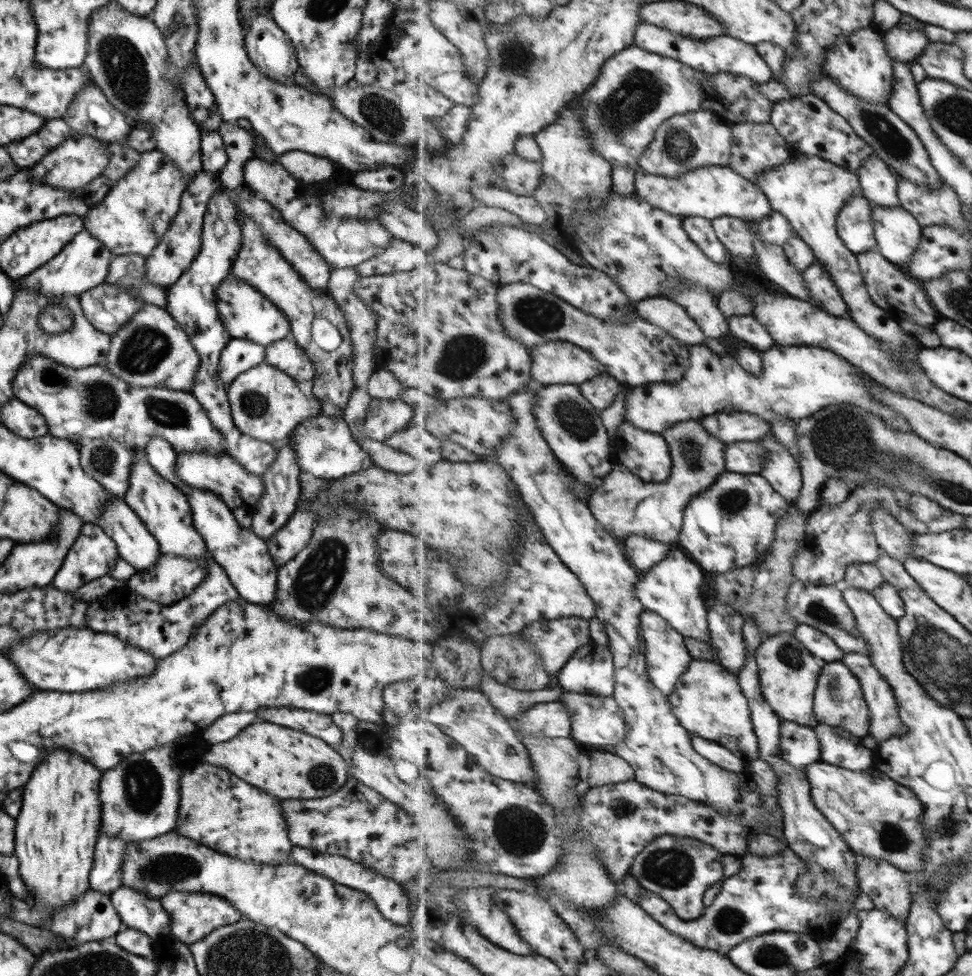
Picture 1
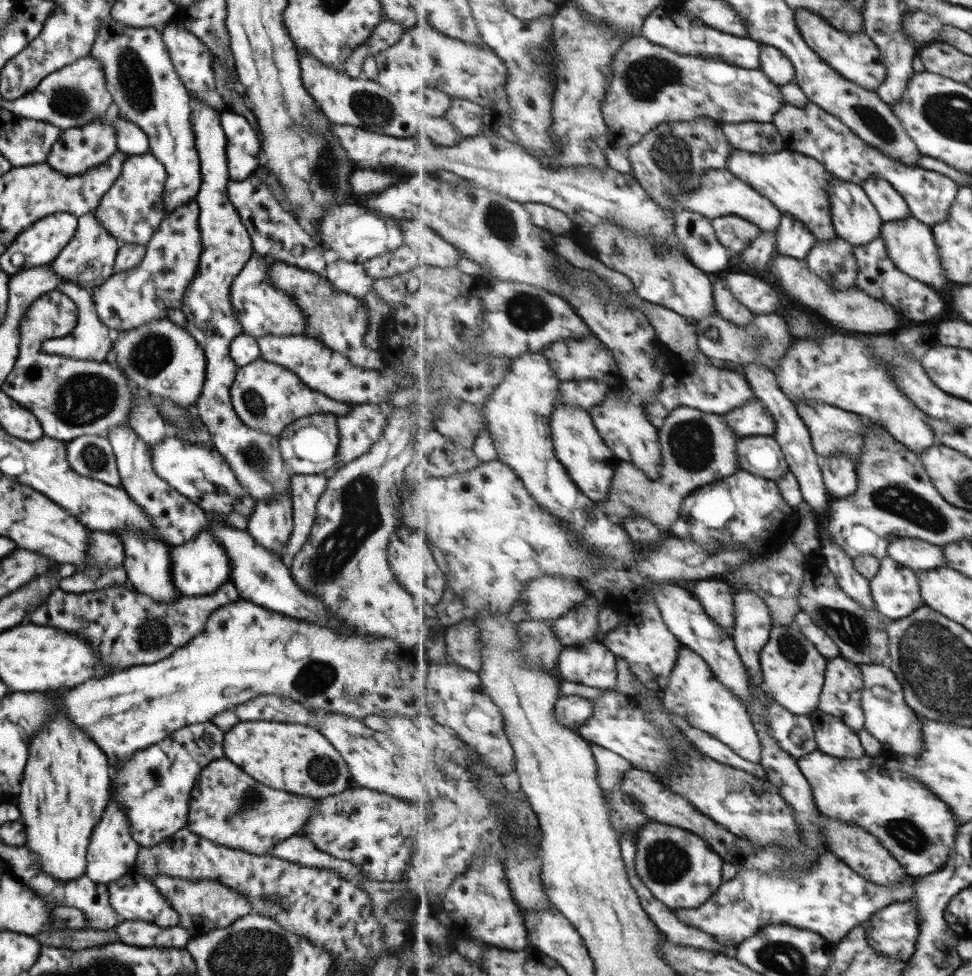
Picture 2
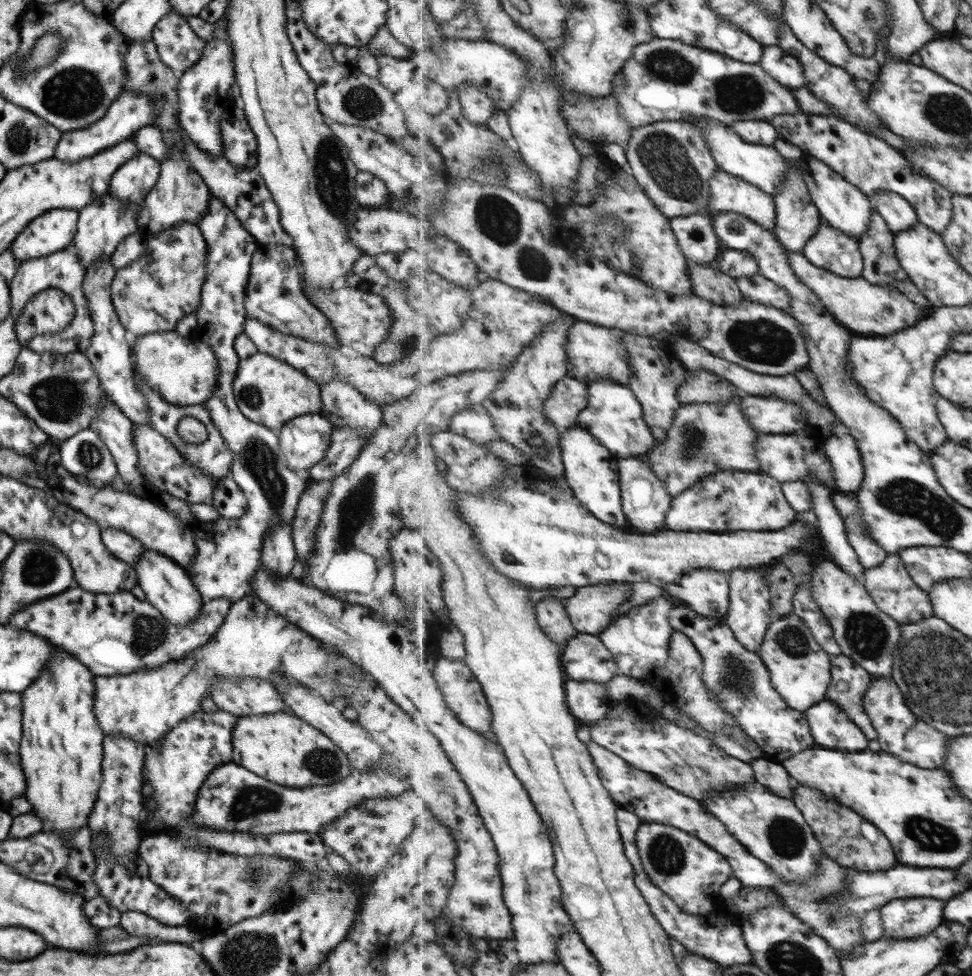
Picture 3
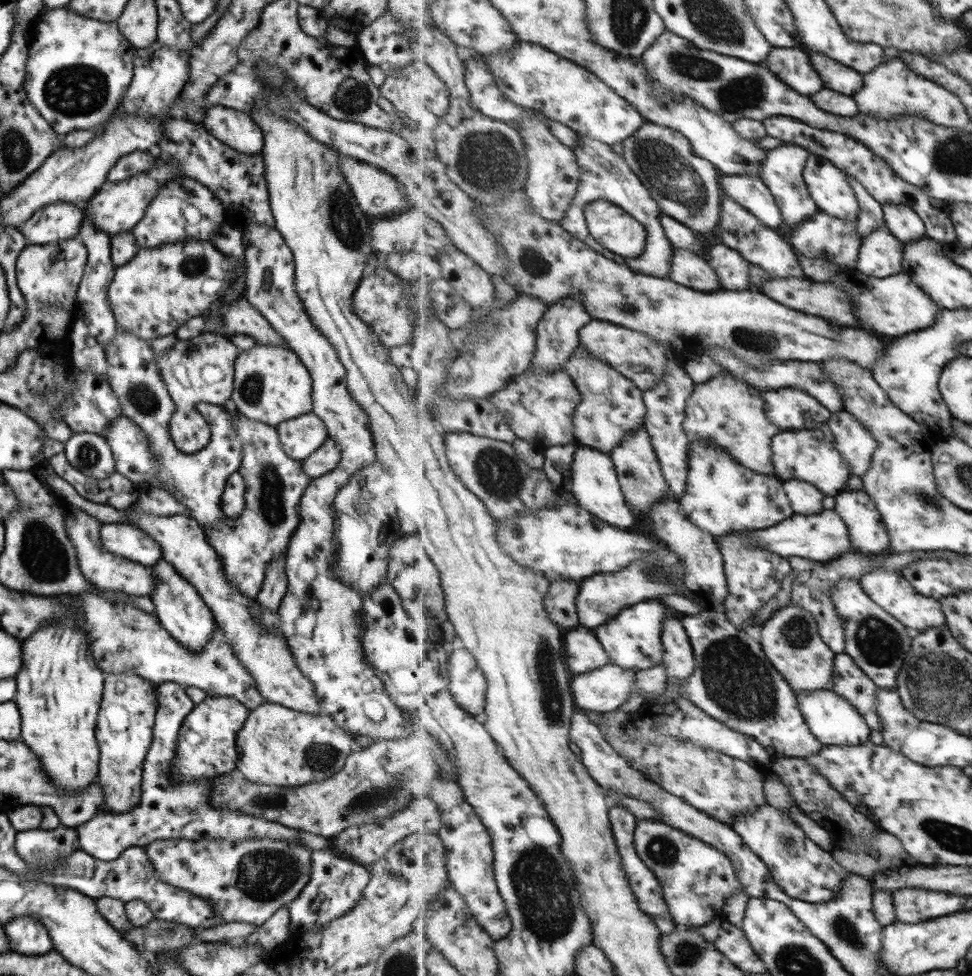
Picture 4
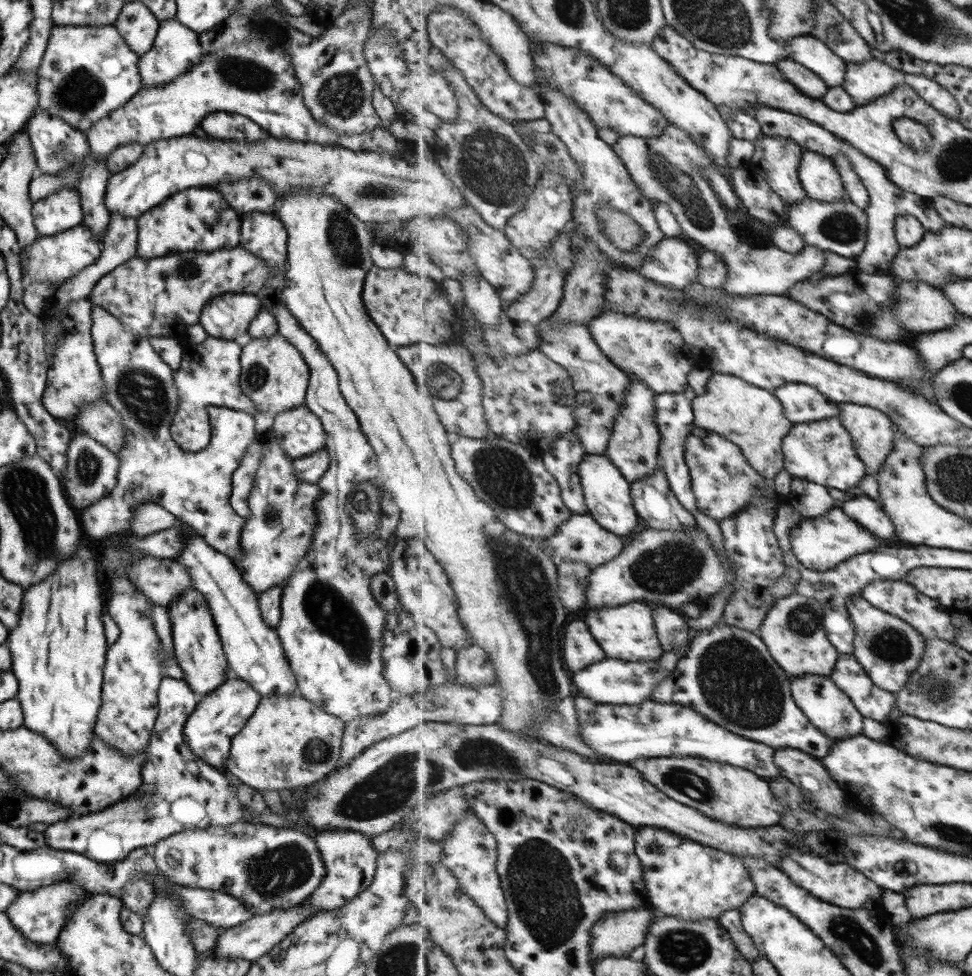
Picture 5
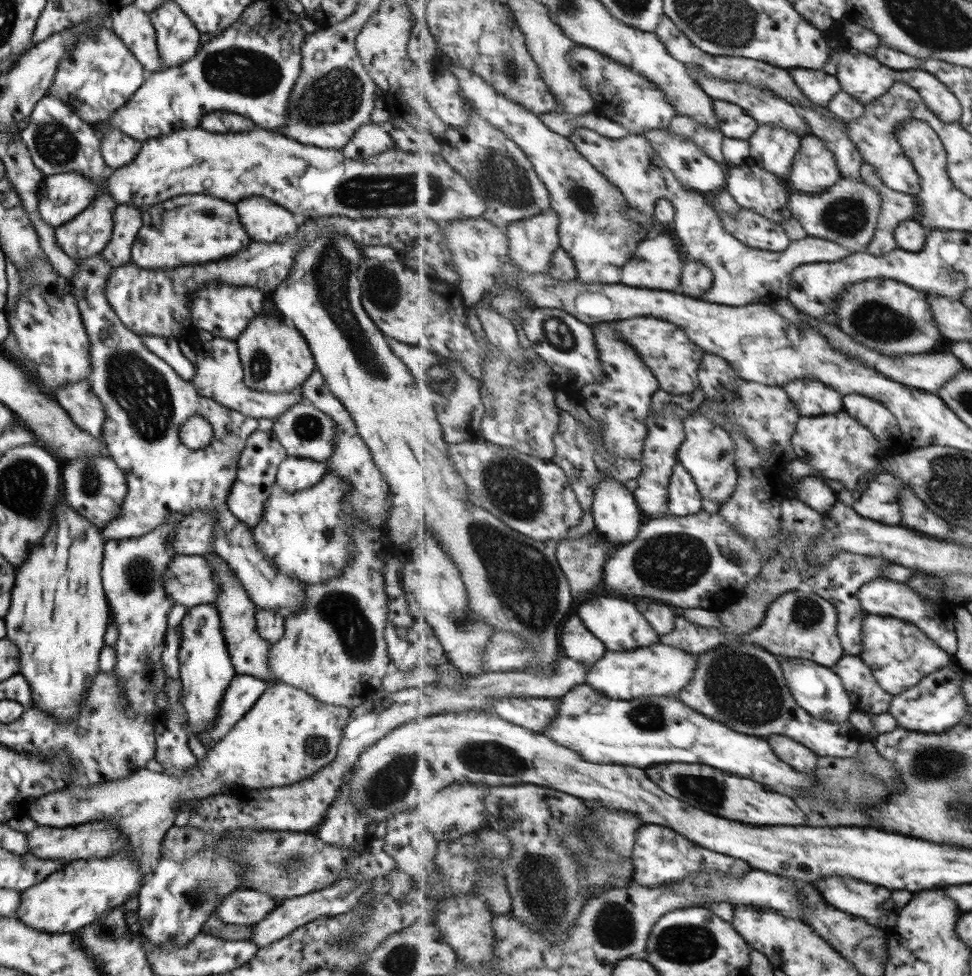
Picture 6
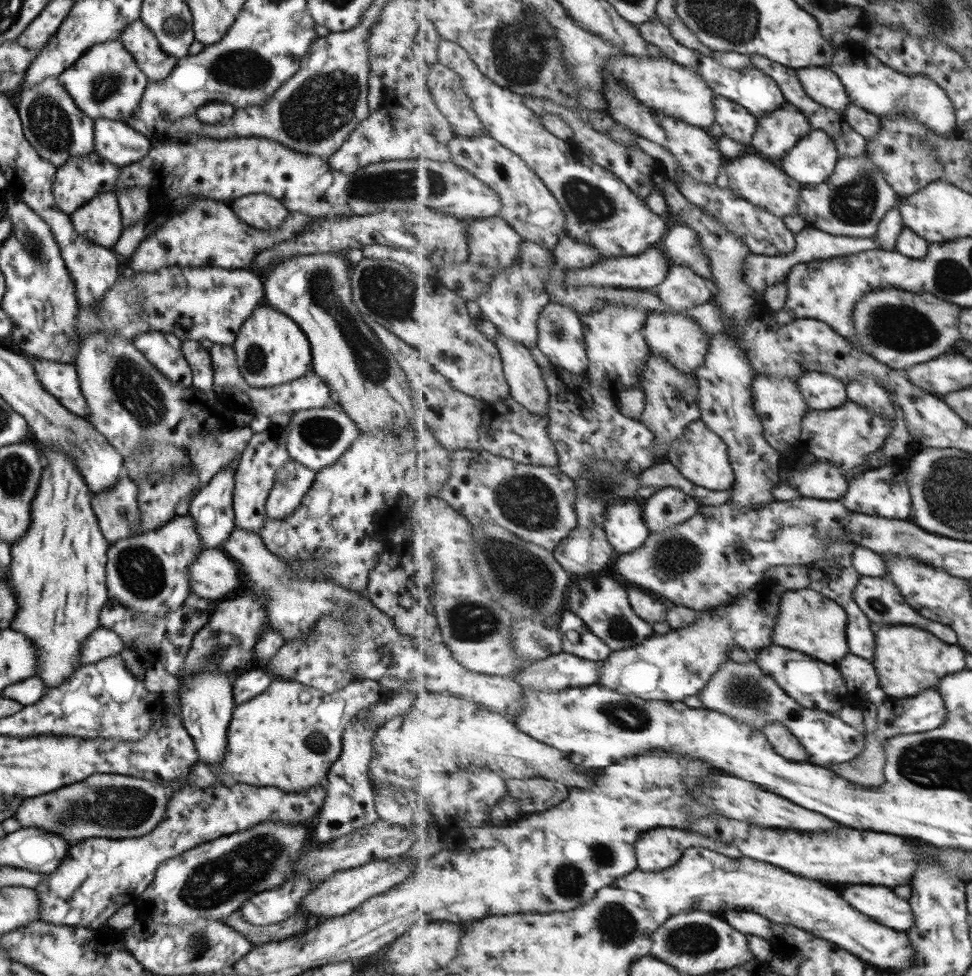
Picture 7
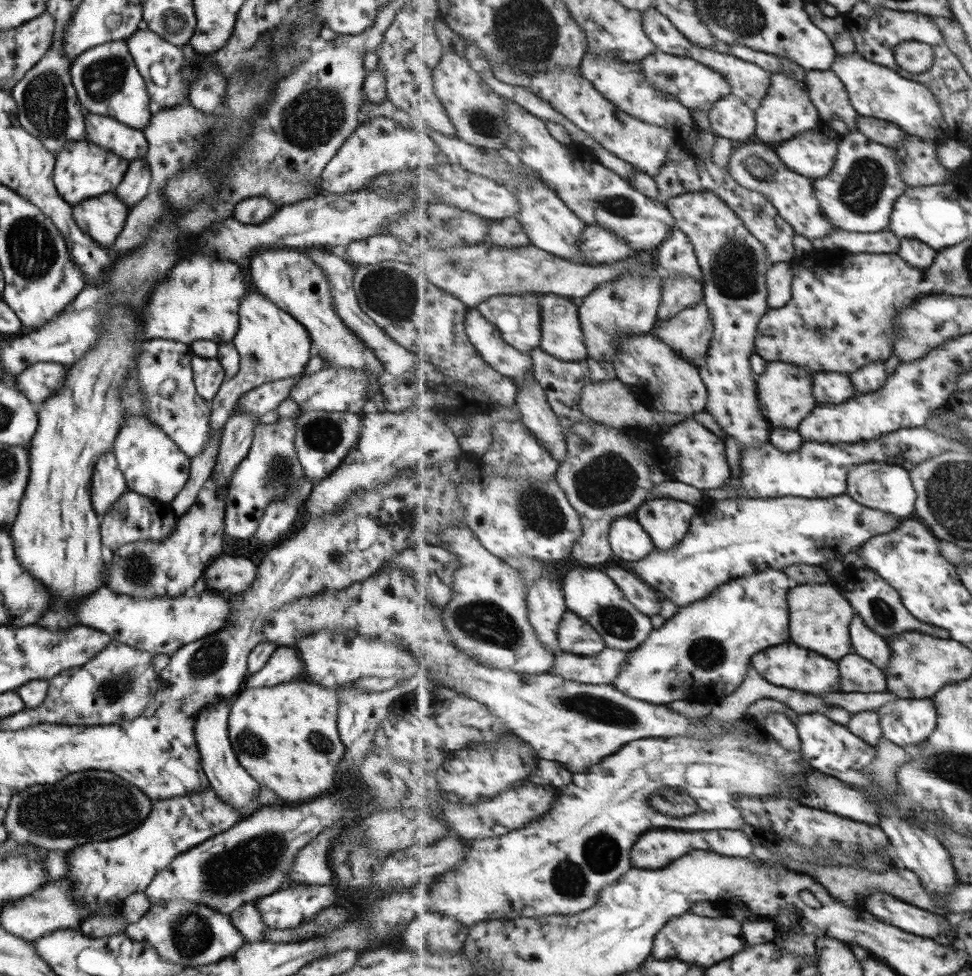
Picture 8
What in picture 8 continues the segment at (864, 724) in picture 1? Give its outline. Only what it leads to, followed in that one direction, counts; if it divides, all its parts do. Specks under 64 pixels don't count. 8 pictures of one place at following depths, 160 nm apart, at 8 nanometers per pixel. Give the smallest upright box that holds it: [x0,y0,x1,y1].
[840,652,888,692]

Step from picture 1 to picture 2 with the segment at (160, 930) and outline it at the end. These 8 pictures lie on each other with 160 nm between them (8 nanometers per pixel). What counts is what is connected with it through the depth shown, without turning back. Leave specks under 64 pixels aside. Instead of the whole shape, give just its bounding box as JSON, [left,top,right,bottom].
[106,865,179,928]

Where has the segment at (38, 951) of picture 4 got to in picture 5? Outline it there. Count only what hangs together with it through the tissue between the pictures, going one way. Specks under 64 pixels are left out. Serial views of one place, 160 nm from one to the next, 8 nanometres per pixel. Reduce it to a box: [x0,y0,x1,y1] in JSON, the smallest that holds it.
[4,882,91,944]

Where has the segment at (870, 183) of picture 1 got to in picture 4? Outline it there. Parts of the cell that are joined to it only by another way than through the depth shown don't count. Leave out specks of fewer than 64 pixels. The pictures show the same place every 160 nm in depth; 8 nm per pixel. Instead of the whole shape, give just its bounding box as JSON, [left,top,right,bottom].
[884,203,926,243]

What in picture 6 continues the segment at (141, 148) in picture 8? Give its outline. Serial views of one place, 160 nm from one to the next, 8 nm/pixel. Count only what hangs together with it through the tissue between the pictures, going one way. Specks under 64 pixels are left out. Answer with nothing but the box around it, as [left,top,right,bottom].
[100,126,141,171]

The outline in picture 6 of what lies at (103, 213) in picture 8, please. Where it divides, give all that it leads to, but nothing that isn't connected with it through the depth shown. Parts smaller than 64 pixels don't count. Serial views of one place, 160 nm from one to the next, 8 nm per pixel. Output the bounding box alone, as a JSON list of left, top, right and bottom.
[54,193,116,258]

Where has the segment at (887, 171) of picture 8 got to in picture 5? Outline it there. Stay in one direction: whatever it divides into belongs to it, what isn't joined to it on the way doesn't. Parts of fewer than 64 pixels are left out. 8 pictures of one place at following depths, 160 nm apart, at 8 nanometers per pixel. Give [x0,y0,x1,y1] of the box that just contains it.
[787,198,868,259]

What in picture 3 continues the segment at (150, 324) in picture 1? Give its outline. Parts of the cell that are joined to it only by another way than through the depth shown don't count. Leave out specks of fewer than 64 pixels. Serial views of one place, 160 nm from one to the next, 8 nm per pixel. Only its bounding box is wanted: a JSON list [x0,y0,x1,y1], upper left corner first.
[130,330,218,406]

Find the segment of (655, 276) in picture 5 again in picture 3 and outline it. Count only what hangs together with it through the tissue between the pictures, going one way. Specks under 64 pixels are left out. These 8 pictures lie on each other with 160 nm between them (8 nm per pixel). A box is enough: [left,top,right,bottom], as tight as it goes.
[690,262,744,306]

